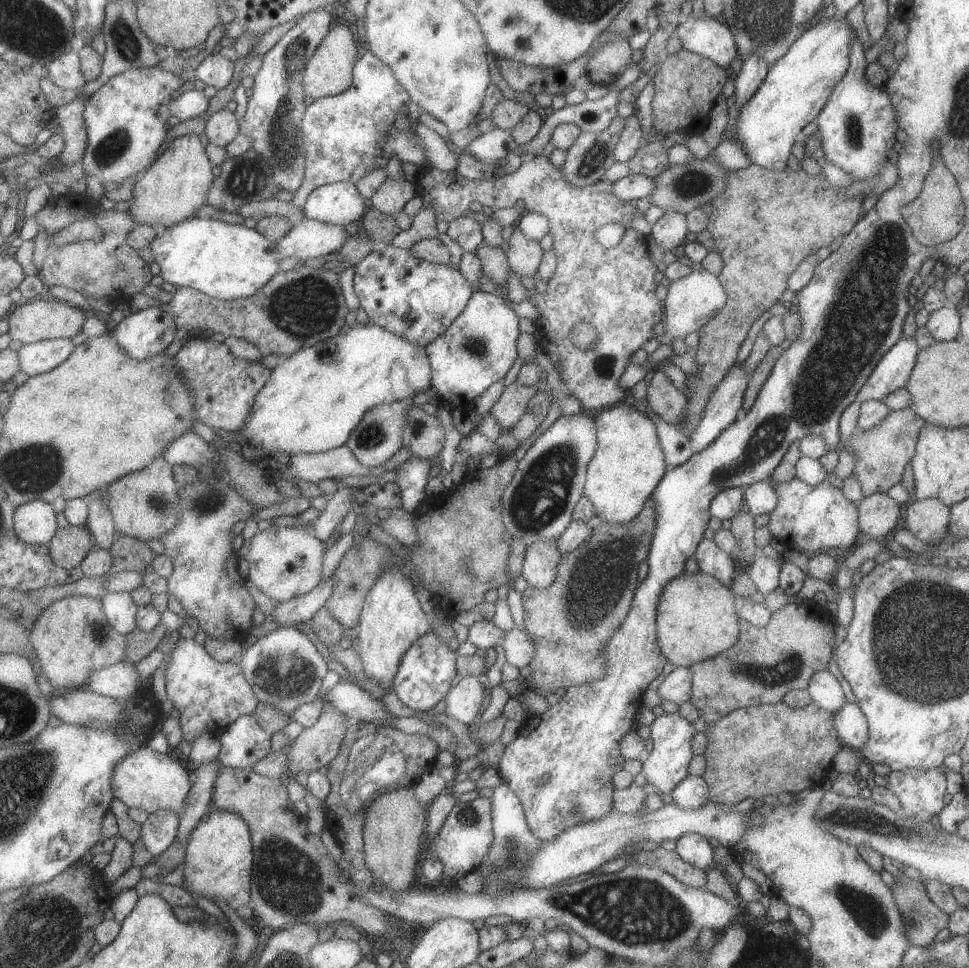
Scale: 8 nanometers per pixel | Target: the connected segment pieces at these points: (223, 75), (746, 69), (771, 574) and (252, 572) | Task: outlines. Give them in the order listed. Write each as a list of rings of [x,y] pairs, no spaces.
[[[220,54],[208,55],[195,70],[196,80],[217,91],[226,88],[233,77],[234,62],[226,60]]]
[[[752,53],[742,62],[739,74],[733,77],[735,82],[735,103],[743,105],[750,100],[753,93],[761,85],[767,70],[770,68],[768,63],[757,54]]]
[[[761,553],[755,556],[750,566],[745,569],[749,580],[761,595],[772,593],[778,586],[778,575],[784,558],[779,555],[778,560],[766,558]]]
[[[272,524],[270,528],[258,531],[247,546],[247,555],[244,558],[249,564],[247,581],[259,589],[269,603],[281,603],[302,596],[320,584],[325,546],[305,527]]]

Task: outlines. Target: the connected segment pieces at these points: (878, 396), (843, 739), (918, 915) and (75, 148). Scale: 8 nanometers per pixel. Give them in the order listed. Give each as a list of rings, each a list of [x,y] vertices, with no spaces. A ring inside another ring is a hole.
[[[913,337],[899,338],[879,360],[873,373],[859,390],[854,401],[879,401],[906,385],[916,362],[918,351]]]
[[[846,700],[834,713],[832,724],[841,745],[860,752],[866,739],[867,722],[857,704]]]
[[[905,876],[894,879],[890,894],[903,922],[904,936],[909,947],[933,944],[937,932],[946,926],[948,916],[929,901],[922,881]]]
[[[74,99],[57,107],[53,116],[61,127],[61,136],[64,139],[64,148],[58,156],[65,166],[81,161],[84,156],[87,136],[82,115],[85,106],[85,101]]]

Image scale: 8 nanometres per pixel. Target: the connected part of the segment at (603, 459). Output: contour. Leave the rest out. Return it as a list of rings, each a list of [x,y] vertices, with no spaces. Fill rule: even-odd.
[[[624,402],[599,411],[593,415],[593,420],[596,431],[596,448],[586,467],[586,480],[582,496],[586,497],[592,505],[597,522],[615,525],[627,523],[642,510],[643,504],[651,497],[651,492],[667,470],[656,431],[648,414],[639,413],[635,404],[625,406]]]

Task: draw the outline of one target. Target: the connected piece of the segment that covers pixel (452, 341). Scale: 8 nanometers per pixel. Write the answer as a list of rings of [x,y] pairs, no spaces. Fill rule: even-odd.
[[[475,291],[468,299],[463,311],[451,322],[451,325],[424,347],[430,367],[430,388],[437,393],[442,405],[448,409],[462,409],[463,416],[472,410],[472,401],[484,389],[505,377],[516,359],[516,341],[519,337],[518,316],[505,305],[500,297]]]

